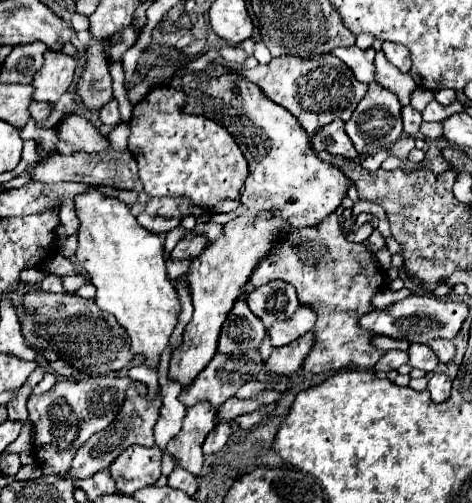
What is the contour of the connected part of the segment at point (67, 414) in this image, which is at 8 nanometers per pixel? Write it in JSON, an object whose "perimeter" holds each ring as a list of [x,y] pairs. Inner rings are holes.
{"perimeter":[[[122,375],[62,379],[44,395],[30,395],[28,411],[34,423],[34,457],[42,471],[64,475],[70,469],[74,451],[94,433],[106,429],[120,413],[126,401],[126,389],[134,387],[138,395],[146,395],[146,383]]]}

